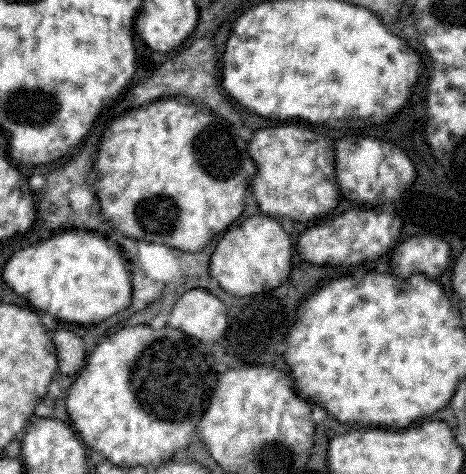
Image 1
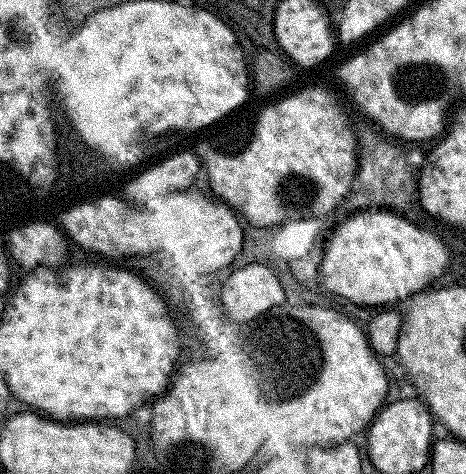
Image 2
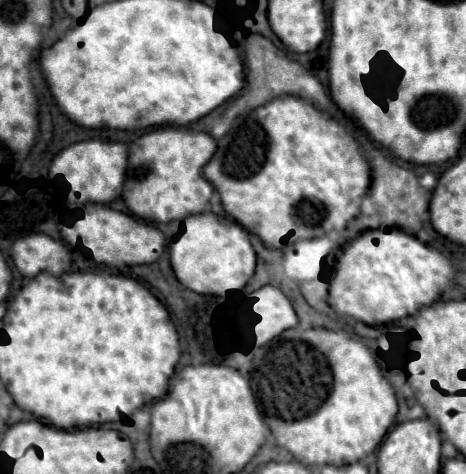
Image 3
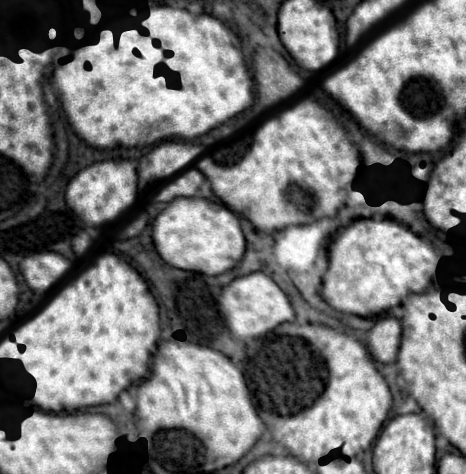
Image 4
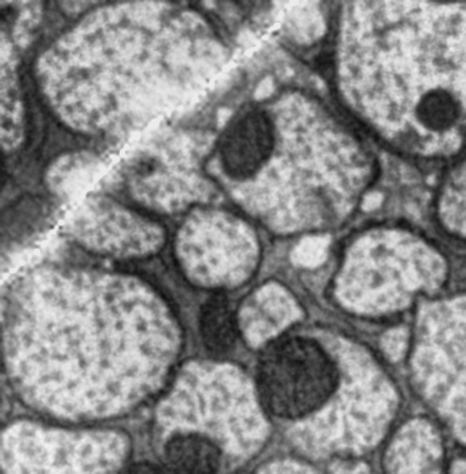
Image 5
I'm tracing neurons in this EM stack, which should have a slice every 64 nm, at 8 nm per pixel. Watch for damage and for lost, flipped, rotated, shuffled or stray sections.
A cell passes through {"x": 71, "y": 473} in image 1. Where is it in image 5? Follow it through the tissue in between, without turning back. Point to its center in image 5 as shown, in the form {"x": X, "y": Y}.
{"x": 415, "y": 456}

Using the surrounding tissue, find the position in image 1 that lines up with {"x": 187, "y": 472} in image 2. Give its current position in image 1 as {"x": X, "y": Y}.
{"x": 279, "y": 472}

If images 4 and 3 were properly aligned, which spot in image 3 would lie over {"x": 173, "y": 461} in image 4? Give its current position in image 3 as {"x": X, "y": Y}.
{"x": 182, "y": 473}

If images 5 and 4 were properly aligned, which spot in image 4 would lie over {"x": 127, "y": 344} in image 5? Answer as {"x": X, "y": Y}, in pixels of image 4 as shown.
{"x": 105, "y": 328}

